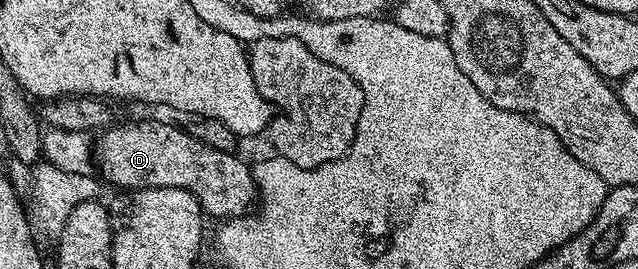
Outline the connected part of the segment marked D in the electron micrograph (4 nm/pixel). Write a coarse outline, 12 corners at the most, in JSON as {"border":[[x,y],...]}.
{"border":[[168,122],[99,135],[99,177],[182,188],[209,219],[243,218],[252,166]]}

